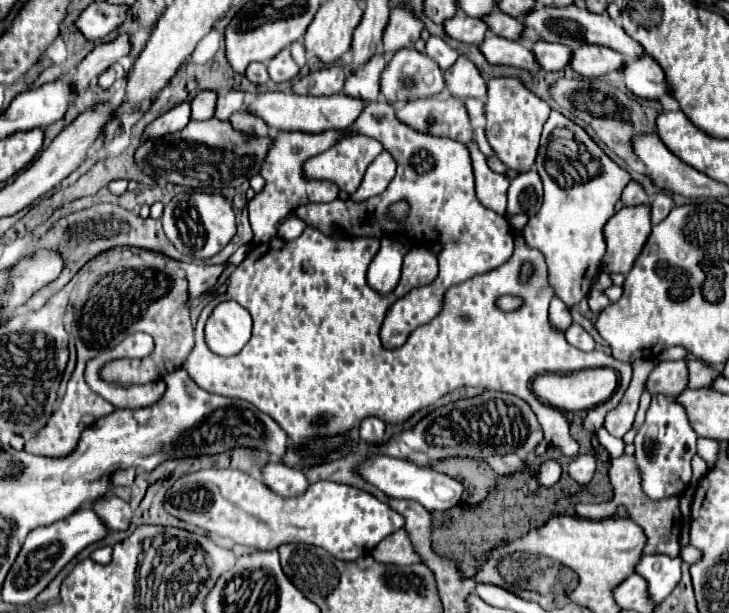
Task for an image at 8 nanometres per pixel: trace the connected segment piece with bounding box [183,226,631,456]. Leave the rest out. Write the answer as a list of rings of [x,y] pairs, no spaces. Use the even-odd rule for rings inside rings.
[[[307,226],[303,234],[293,242],[275,238],[267,244],[253,246],[249,252],[249,258],[245,258],[245,262],[241,262],[241,266],[237,266],[235,272],[231,274],[227,292],[217,296],[203,308],[199,322],[195,326],[195,348],[191,350],[183,368],[203,390],[221,394],[221,396],[241,398],[261,408],[287,432],[295,448],[303,448],[313,438],[325,440],[325,438],[343,436],[369,416],[375,416],[385,424],[403,424],[409,416],[435,404],[445,394],[463,386],[479,386],[485,390],[501,390],[523,398],[535,412],[537,420],[541,422],[545,432],[545,442],[561,448],[565,456],[575,456],[579,450],[579,444],[571,438],[565,416],[559,410],[553,410],[553,406],[545,406],[545,402],[541,402],[531,392],[533,378],[545,372],[613,368],[619,376],[619,385],[611,398],[606,401],[607,413],[621,402],[631,380],[631,364],[617,362],[613,356],[603,354],[599,350],[581,352],[565,340],[565,334],[561,330],[551,326],[547,310],[553,298],[553,288],[548,282],[545,258],[538,250],[530,250],[525,246],[525,240],[521,236],[515,236],[513,260],[501,266],[501,270],[493,270],[491,274],[471,278],[447,290],[443,296],[441,312],[431,322],[417,326],[409,334],[409,340],[403,346],[393,350],[383,348],[379,338],[379,330],[385,314],[397,302],[397,298],[405,296],[413,288],[427,286],[437,278],[438,260],[427,248],[413,246],[405,254],[399,286],[391,294],[381,296],[365,284],[365,272],[373,260],[373,254],[377,252],[379,252],[379,238],[345,236],[341,240],[333,240],[323,236],[311,226]],[[527,262],[532,263],[534,273],[527,282],[523,282],[521,266]],[[501,294],[521,296],[525,300],[525,306],[519,308],[517,312],[505,314],[495,306],[495,300]],[[223,300],[239,302],[243,308],[249,310],[253,318],[253,336],[249,340],[249,346],[245,346],[239,354],[235,354],[229,360],[225,360],[219,354],[213,354],[203,338],[203,328],[211,310]],[[463,314],[469,314],[469,322],[463,318]]]

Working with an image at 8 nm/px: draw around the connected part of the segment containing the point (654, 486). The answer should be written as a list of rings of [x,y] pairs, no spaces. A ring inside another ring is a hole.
[[[657,394],[651,400],[647,418],[635,438],[635,462],[643,474],[643,490],[653,500],[667,496],[681,496],[691,480],[691,458],[695,456],[693,428],[689,424],[685,408],[669,396]]]

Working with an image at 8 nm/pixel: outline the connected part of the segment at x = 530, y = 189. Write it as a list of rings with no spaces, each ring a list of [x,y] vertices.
[[[535,168],[521,172],[511,180],[507,214],[527,214],[535,216],[543,202],[543,184]]]

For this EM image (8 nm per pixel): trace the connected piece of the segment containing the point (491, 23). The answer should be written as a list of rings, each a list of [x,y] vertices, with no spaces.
[[[495,10],[493,14],[489,14],[489,18],[483,18],[483,20],[493,30],[493,34],[509,38],[509,40],[521,40],[521,34],[523,34],[521,20],[509,16],[509,14],[503,14],[499,10]]]

